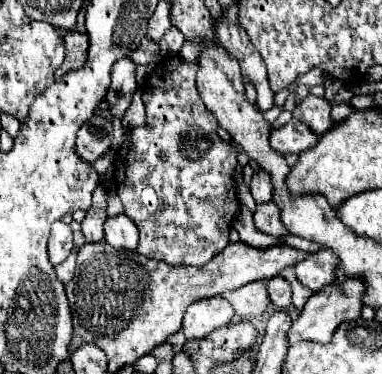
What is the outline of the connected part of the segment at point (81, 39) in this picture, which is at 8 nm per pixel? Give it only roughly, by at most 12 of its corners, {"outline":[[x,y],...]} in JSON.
{"outline":[[77,31],[65,37],[65,63],[57,69],[59,81],[67,71],[87,61],[89,37]]}

